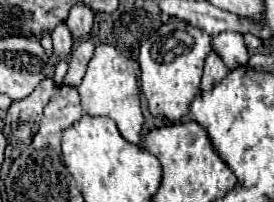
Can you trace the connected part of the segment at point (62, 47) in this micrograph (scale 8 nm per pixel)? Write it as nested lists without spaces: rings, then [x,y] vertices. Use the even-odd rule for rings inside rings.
[[[65,23],[57,25],[55,31],[51,33],[51,37],[53,37],[55,55],[61,57],[61,59],[67,59],[69,53],[71,53],[71,49],[73,49],[73,39],[71,39],[71,33],[69,33],[67,25],[65,25]]]

